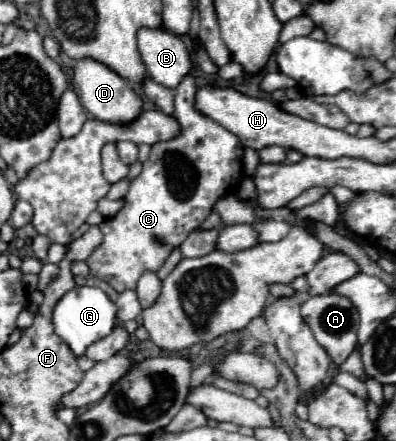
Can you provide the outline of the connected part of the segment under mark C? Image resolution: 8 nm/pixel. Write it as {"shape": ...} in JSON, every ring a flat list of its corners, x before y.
{"shape":[[186,76,180,86,174,90,174,116,180,122,180,134,168,142,156,142,150,150,150,158,144,162,142,174,132,180,128,194,124,196,124,206,112,218,106,218,98,228,104,234,102,244,88,256,86,264,90,274,106,280,116,292,136,290,138,278,144,272,158,272,164,260,174,248,178,248,184,238,200,228,200,224,210,216,218,198,230,194,242,178,242,152,238,138,230,134,224,126,196,110,196,84,192,76]]}

